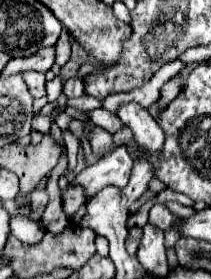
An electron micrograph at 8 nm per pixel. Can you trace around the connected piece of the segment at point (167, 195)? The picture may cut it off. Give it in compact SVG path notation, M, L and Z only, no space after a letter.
M164 189L162 193L158 193L156 201L158 201L158 203L164 203L164 201L178 201L178 203L188 205L188 207L190 207L190 205L194 205L194 201L192 201L190 197L182 195L182 193L176 193L176 191L172 191L172 189Z

